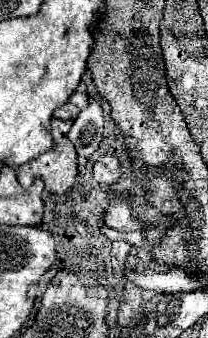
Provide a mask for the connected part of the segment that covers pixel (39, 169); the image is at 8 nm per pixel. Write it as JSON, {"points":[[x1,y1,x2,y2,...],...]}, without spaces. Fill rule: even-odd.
{"points":[[51,119,51,137,53,147,33,159,31,163,25,163,17,169,19,183,27,189,35,177,41,177,45,183,45,189,49,193,65,193,75,185,77,177,77,151,73,143,67,139,67,133,71,129,71,123]]}

